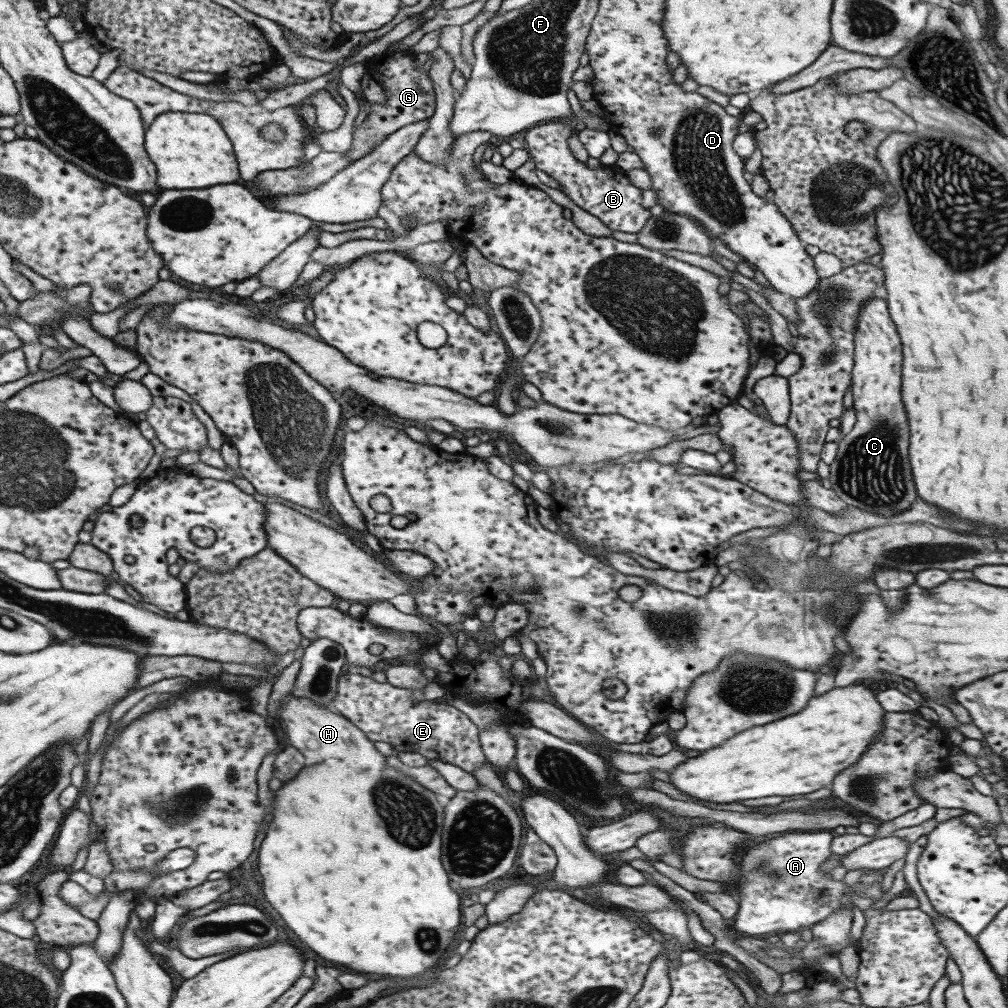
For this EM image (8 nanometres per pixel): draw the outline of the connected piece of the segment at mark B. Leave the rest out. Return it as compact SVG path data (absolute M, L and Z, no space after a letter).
M561 120L542 122L528 129L524 140L535 167L558 181L558 185L563 188L562 192L570 197L576 206L602 220L612 231L637 234L651 216L650 210L641 205L641 191L626 178L626 171L616 165L601 165L592 170L587 163L580 162L568 146L568 136L575 133L572 126Z

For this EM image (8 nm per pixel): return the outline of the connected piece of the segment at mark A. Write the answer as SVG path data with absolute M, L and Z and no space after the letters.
M792 830L746 846L740 854L741 876L737 882L740 902L734 918L735 932L756 938L801 932L841 910L843 880L832 881L829 873L820 872L822 863L833 854L830 848L833 837L832 831Z

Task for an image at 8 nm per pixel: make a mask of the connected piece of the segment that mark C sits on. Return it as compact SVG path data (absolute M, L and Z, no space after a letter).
M874 296L858 310L858 324L854 334L855 359L851 372L853 410L856 423L852 424L851 432L838 444L838 453L830 464L829 480L831 489L849 506L878 512L890 517L899 511L910 510L916 500L916 484L911 474L908 447L909 427L907 416L901 400L903 348L896 325L889 315L887 301Z

